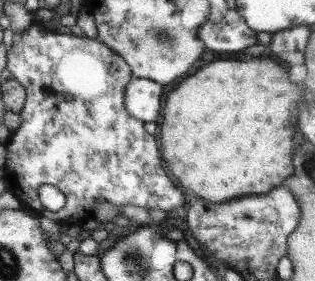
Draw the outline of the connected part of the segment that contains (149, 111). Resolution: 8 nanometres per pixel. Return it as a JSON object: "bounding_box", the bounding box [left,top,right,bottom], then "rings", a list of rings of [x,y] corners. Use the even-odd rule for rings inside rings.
{"bounding_box":[126,77,163,122],"rings":[[[134,77],[127,90],[126,104],[129,114],[141,122],[155,122],[161,110],[161,96],[163,85],[153,82],[152,79]]]}

